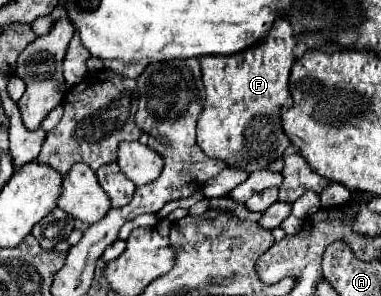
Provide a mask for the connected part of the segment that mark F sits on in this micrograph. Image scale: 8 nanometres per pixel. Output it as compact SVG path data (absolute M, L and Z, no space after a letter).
M277 18L273 30L269 32L267 40L261 46L253 46L245 52L233 56L205 56L201 58L201 72L203 72L203 86L205 86L205 104L197 124L197 144L199 148L217 160L223 160L229 168L245 170L247 174L259 172L269 168L271 162L283 158L285 150L289 148L289 138L281 126L281 110L291 106L289 94L289 74L291 66L295 64L295 34L285 18Z

